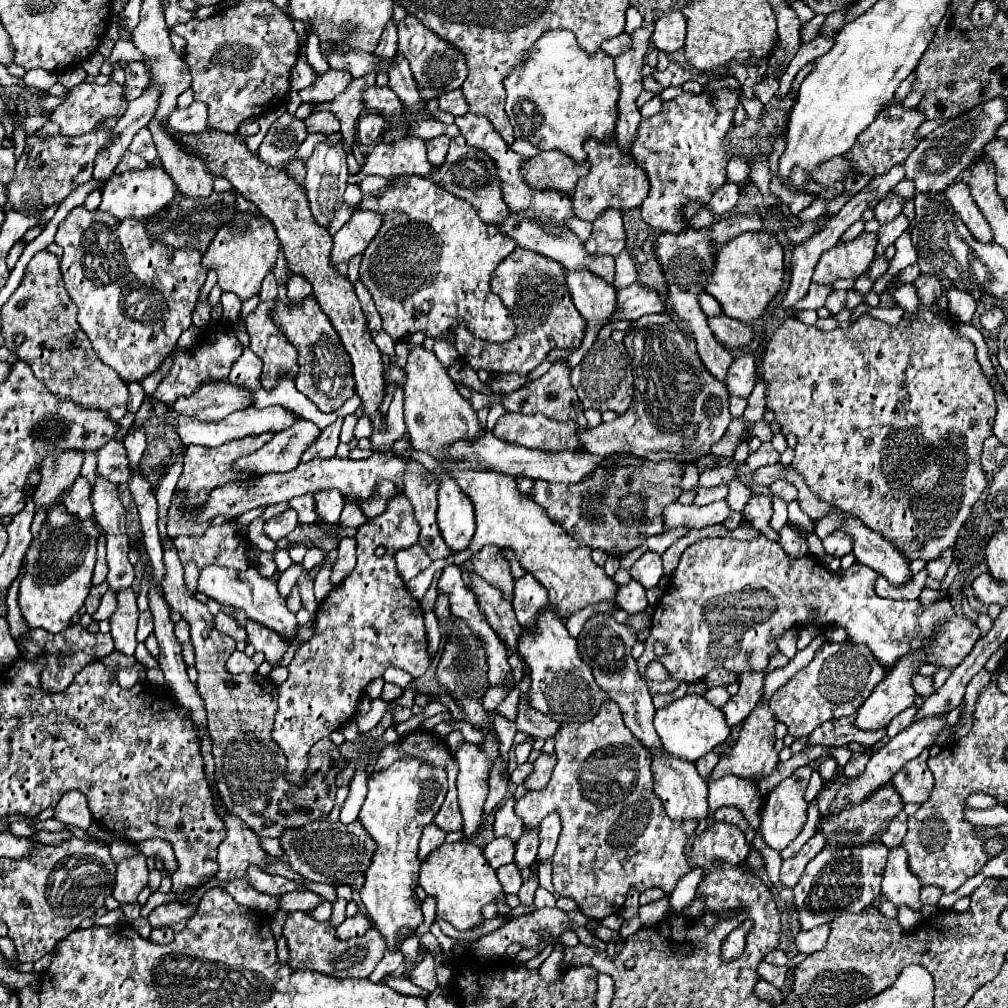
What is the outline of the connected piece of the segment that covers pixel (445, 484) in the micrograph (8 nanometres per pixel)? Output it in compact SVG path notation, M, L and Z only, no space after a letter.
M444 478L438 490L438 528L452 552L466 550L476 530L472 502L452 478Z

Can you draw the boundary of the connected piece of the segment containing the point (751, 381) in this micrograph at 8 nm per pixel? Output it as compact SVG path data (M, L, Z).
M744 354L736 358L726 376L726 388L732 396L748 398L756 384L756 364L752 354Z

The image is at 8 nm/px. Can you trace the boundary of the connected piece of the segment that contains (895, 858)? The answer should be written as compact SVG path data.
M894 846L888 852L888 862L882 878L882 894L896 906L906 904L914 910L922 908L920 880L908 868L908 854L902 846Z

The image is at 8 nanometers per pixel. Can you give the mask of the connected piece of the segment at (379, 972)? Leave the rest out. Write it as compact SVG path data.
M386 950L384 956L382 956L382 960L376 964L374 972L370 974L370 980L372 980L372 982L380 982L386 974L392 974L392 972L396 970L396 966L401 964L403 960L404 957L402 953L400 953L400 950L398 950L398 952Z

